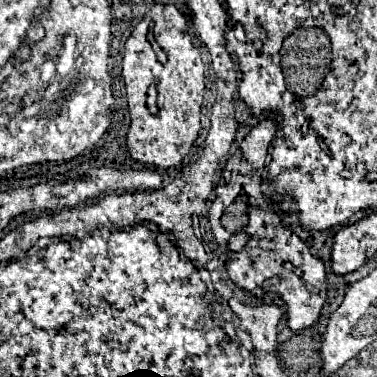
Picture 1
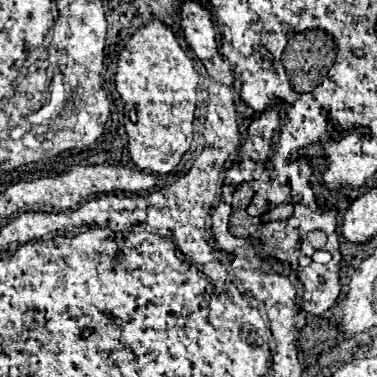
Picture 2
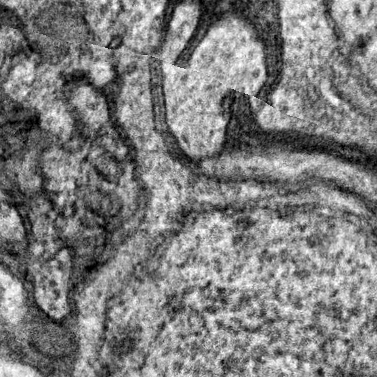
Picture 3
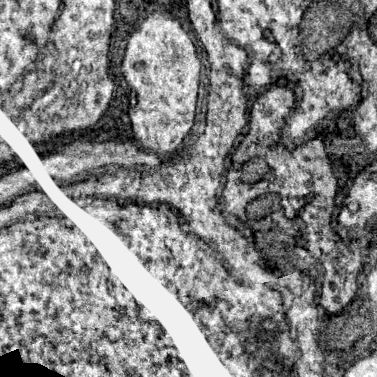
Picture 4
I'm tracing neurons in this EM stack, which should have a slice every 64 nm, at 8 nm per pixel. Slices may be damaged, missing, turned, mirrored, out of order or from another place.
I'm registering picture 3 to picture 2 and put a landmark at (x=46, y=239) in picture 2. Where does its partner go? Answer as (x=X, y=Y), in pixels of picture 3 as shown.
(x=316, y=220)

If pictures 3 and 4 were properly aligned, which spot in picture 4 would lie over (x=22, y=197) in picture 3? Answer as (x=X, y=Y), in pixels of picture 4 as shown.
(x=333, y=199)

